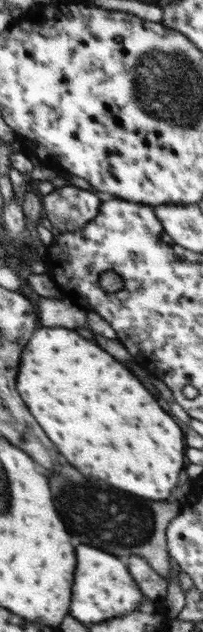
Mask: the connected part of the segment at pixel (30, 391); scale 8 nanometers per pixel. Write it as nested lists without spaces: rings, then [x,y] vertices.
[[[66,328],[34,332],[20,362],[16,386],[22,400],[36,422],[46,430],[48,438],[58,446],[58,452],[66,456],[74,468],[148,500],[166,501],[170,498],[177,486],[178,472],[184,468],[186,460],[184,432],[126,366],[116,362],[96,342]]]

